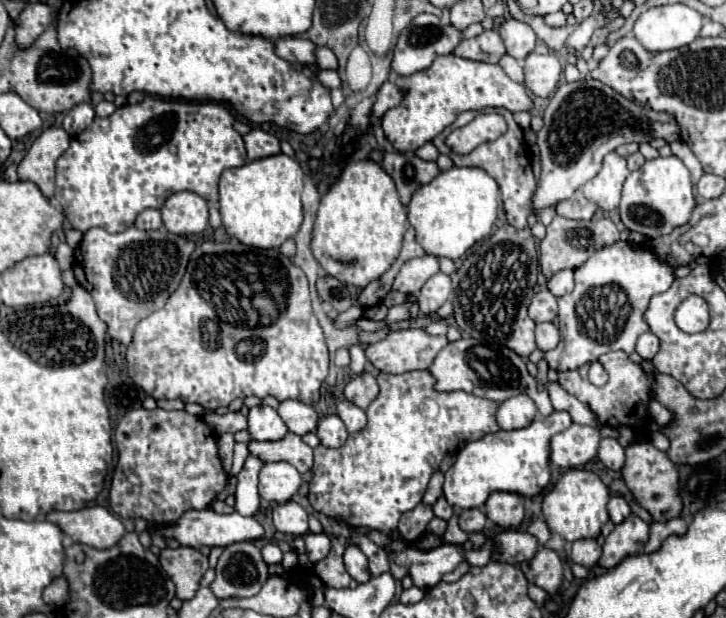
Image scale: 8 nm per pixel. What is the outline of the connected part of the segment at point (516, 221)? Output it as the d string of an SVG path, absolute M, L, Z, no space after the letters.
M495 109L499 115L505 117L507 121L507 133L501 135L499 139L491 141L491 143L483 143L479 147L475 147L471 153L467 155L457 155L453 153L447 145L445 145L445 137L455 129L459 127L457 123L449 125L447 129L443 129L435 139L435 147L439 149L439 153L445 153L453 159L453 163L457 167L479 167L483 171L487 171L499 185L499 191L501 191L501 199L503 199L503 209L505 209L505 217L507 217L507 223L513 225L515 229L527 229L529 223L527 223L527 215L531 211L531 199L533 199L533 193L535 193L535 177L533 177L533 171L531 171L531 155L529 155L529 149L525 153L525 147L523 147L523 133L521 133L521 127L513 121L513 115L507 111L507 109Z

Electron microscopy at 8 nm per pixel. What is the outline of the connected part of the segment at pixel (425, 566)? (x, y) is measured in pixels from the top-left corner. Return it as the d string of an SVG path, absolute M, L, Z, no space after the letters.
M397 531L393 533L393 537L393 543L387 547L393 569L391 575L395 579L403 579L403 575L409 573L413 585L423 591L435 587L445 573L451 573L461 561L465 561L461 545L439 545L431 551L419 551L401 541Z

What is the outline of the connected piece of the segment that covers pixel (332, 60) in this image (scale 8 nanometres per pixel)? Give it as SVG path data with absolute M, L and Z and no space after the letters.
M315 47L315 65L319 69L337 69L337 57L327 47Z

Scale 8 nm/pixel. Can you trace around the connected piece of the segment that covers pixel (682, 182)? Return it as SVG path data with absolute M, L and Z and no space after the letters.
M675 155L657 157L647 161L641 169L629 173L623 183L623 197L619 205L621 221L629 231L637 231L645 237L657 239L661 235L671 233L675 227L681 227L689 221L691 211L695 207L693 185L689 169Z

